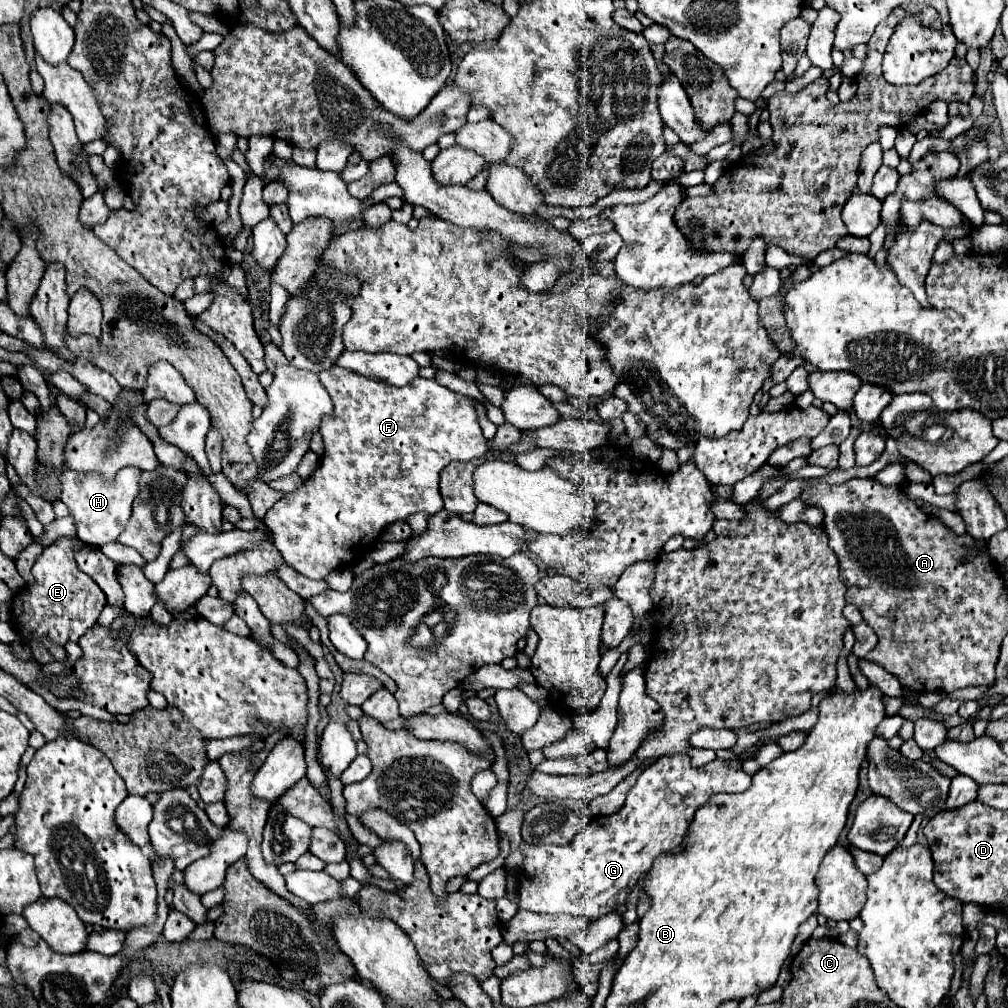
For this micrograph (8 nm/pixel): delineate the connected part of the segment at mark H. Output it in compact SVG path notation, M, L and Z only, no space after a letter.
M126 466L116 474L114 482L107 481L100 474L70 472L60 476L62 482L62 496L60 500L68 506L70 516L76 524L76 536L90 544L90 546L104 546L108 542L114 542L120 532L126 528L126 522L130 518L130 508L134 498L140 494L140 474L142 470L136 466Z

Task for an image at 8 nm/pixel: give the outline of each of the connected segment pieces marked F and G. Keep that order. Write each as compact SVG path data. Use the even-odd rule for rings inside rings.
M340 366L322 370L320 376L336 408L334 418L322 422L320 434L326 452L320 460L320 468L304 480L300 488L280 498L264 518L274 534L274 546L280 550L282 558L294 570L312 580L324 580L332 570L356 562L354 558L372 546L386 526L404 522L416 512L424 512L428 518L438 514L444 508L438 490L442 468L454 460L476 460L488 450L470 398L440 386L436 380L424 380L418 376L410 384L396 388Z
M674 754L674 756L662 756L658 758L652 766L648 766L646 770L642 770L642 774L638 776L638 782L634 784L634 788L630 790L628 798L626 798L626 804L616 812L616 814L610 814L610 816L598 816L598 818L590 818L590 822L586 822L586 826L574 836L574 840L566 846L528 846L524 844L522 850L524 850L524 856L526 861L523 862L523 869L526 871L526 880L522 880L520 884L520 890L518 890L518 898L520 898L520 910L530 910L530 912L538 912L538 914L570 914L570 916L586 916L586 918L598 918L602 914L610 914L610 912L616 912L618 906L626 904L626 898L628 894L632 892L632 888L640 882L642 874L650 872L652 866L654 866L654 860L662 854L680 854L684 850L684 840L686 840L686 834L688 834L688 828L692 824L692 818L694 818L694 812L698 808L702 808L714 794L718 792L742 792L750 786L750 776L742 770L740 766L740 760L714 760L702 768L698 768L698 772L694 774L694 770L690 768L690 758L686 754Z

